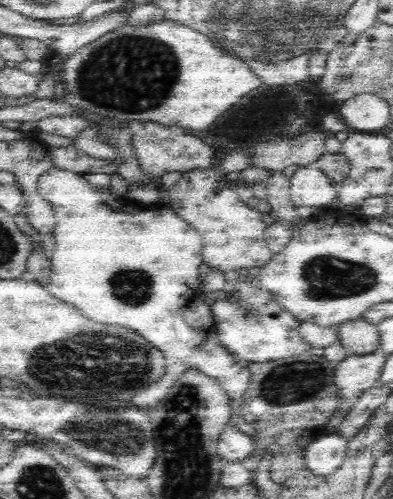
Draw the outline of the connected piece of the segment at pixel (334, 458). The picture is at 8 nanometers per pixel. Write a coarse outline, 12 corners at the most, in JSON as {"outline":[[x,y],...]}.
{"outline":[[335,434],[303,451],[304,468],[319,476],[335,473],[349,441]]}

